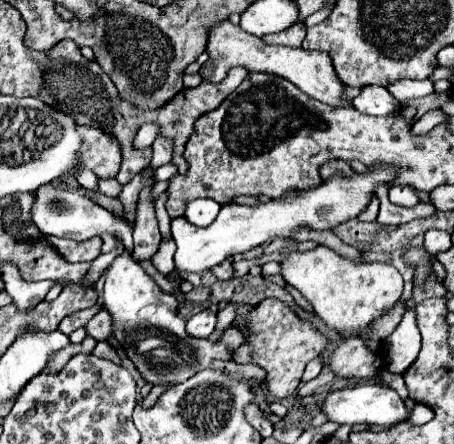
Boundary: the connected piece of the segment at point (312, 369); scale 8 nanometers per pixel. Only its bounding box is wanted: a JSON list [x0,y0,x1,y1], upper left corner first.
[302,356,324,382]

